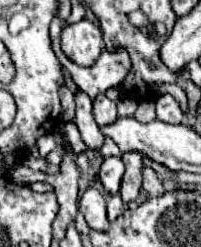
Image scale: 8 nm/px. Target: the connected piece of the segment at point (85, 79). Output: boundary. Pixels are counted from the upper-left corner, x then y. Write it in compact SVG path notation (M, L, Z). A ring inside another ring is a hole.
M55 16L50 24L50 38L52 49L58 58L58 61L70 71L74 83L90 97L94 99L98 93L104 93L106 89L118 85L124 81L128 71L132 69L130 57L124 47L116 47L114 51L104 49L98 57L98 61L92 67L80 67L74 61L70 61L62 53L60 45L60 35L62 25L58 16Z

